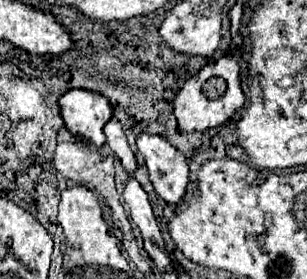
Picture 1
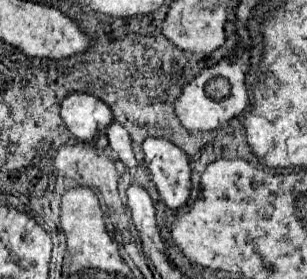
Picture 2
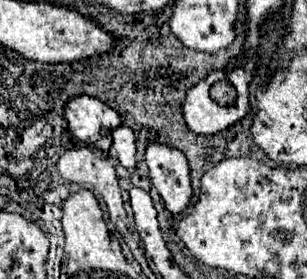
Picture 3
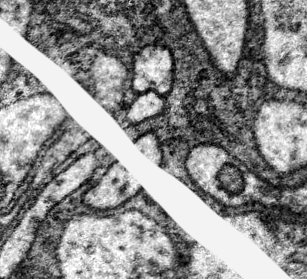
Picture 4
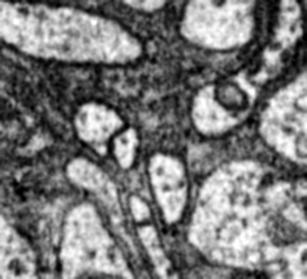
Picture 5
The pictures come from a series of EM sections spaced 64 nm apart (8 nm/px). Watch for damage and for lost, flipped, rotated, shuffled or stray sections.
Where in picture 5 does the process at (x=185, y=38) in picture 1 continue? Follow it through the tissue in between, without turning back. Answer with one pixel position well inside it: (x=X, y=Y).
(x=219, y=20)

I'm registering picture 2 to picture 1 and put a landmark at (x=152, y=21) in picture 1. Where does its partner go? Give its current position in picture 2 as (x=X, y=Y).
(x=150, y=20)

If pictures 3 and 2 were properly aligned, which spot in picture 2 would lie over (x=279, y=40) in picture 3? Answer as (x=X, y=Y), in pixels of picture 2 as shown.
(x=282, y=40)

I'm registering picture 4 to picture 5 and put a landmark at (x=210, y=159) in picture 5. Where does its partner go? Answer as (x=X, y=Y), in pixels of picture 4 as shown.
(x=152, y=209)

